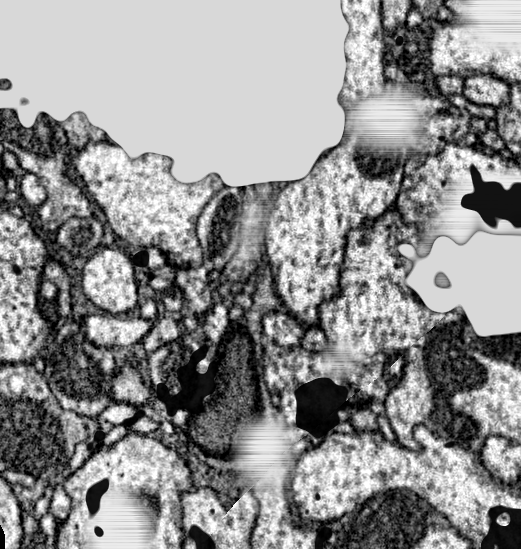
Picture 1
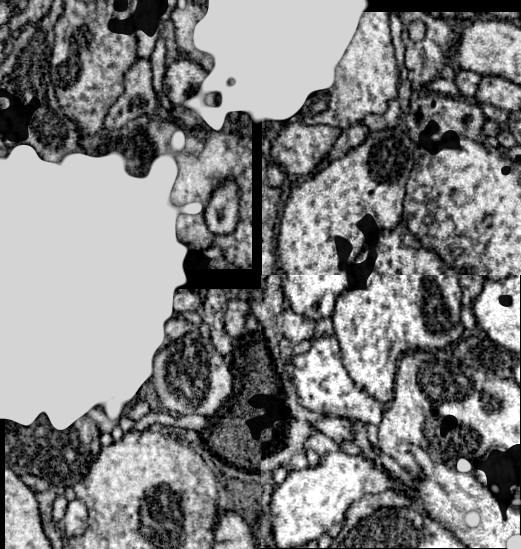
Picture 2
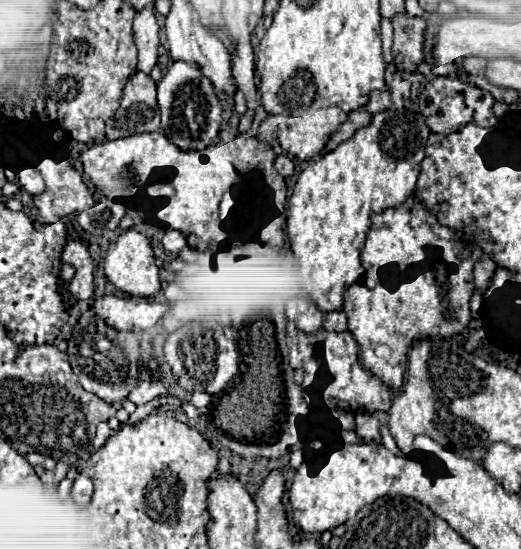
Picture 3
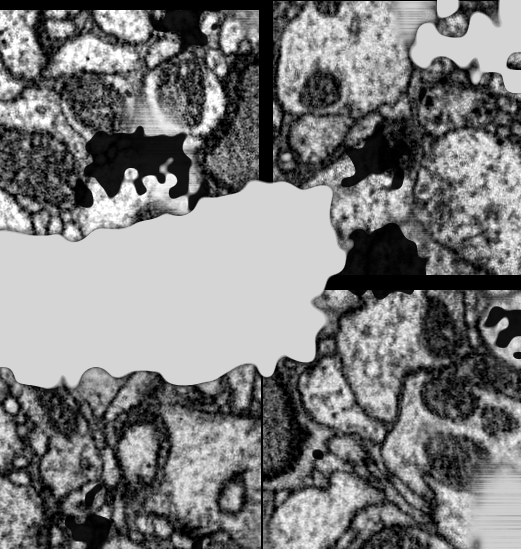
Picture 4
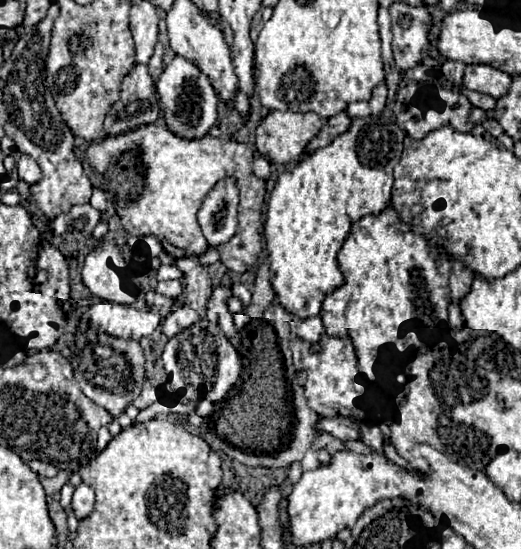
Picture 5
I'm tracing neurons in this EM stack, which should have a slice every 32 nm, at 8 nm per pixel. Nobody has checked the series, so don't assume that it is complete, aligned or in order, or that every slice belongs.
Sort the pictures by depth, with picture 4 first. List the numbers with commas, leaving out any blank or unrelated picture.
4, 2, 5, 3, 1

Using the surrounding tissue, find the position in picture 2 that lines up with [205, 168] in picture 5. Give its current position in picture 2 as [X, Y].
[208, 163]

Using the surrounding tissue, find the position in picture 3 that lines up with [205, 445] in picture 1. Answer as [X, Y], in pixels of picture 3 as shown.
[227, 427]

